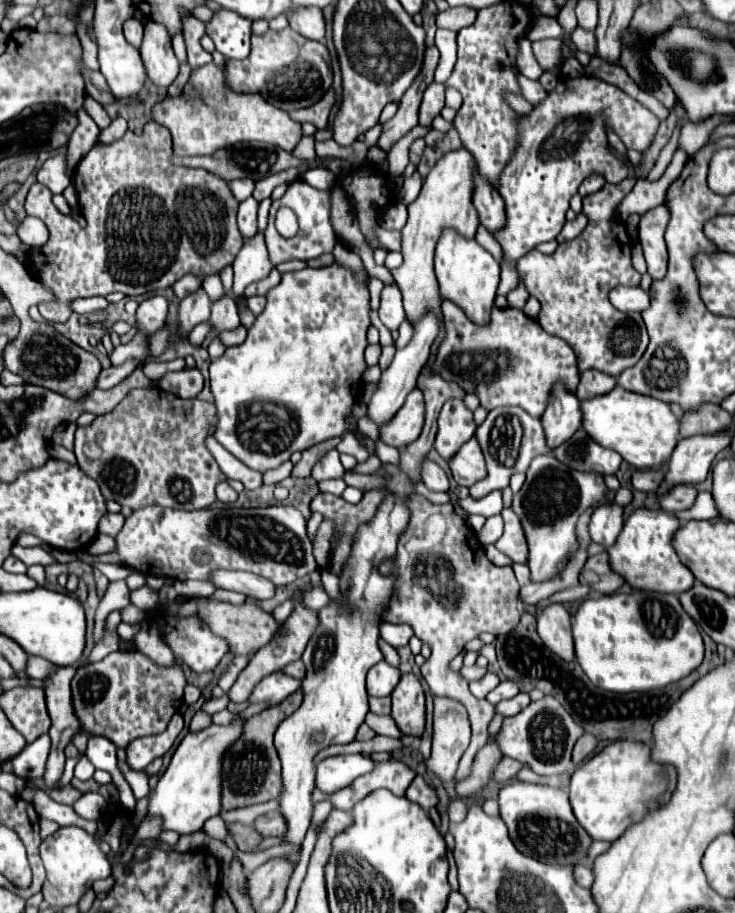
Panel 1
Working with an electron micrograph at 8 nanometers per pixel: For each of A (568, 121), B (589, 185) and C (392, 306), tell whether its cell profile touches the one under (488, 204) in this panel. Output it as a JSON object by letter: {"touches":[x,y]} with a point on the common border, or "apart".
{"A":{"touches":[504,209]},"B":"apart","C":"apart"}

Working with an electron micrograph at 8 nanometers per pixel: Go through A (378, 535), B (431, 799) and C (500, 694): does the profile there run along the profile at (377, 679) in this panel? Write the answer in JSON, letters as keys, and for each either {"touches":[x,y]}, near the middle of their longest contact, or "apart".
{"A":{"touches":[366,677]},"B":"apart","C":"apart"}

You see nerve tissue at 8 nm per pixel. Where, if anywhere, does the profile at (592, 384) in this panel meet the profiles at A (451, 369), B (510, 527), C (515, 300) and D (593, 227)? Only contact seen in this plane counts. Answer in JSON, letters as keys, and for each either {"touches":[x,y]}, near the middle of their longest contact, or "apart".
{"A":{"touches":[577,383]},"B":"apart","C":"apart","D":{"touches":[599,370]}}

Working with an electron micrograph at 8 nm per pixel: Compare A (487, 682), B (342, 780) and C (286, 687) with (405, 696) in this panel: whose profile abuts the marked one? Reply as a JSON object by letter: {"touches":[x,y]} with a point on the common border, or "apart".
{"A":"apart","B":"apart","C":"apart"}

